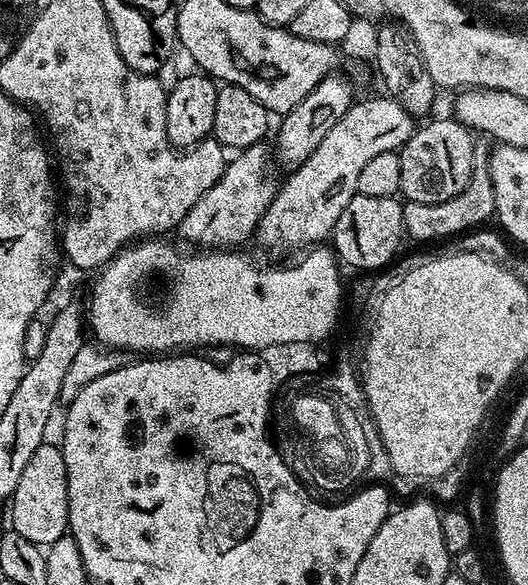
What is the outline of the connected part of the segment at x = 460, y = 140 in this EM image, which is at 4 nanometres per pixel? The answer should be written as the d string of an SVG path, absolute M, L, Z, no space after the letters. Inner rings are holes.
M455 117L436 118L433 122L425 121L425 126L417 125L413 129L410 140L400 147L400 163L402 164L402 184L400 194L407 201L418 204L442 204L446 200L454 200L472 182L472 175L478 165L476 159L476 146L472 143L473 131L469 130L463 122Z

